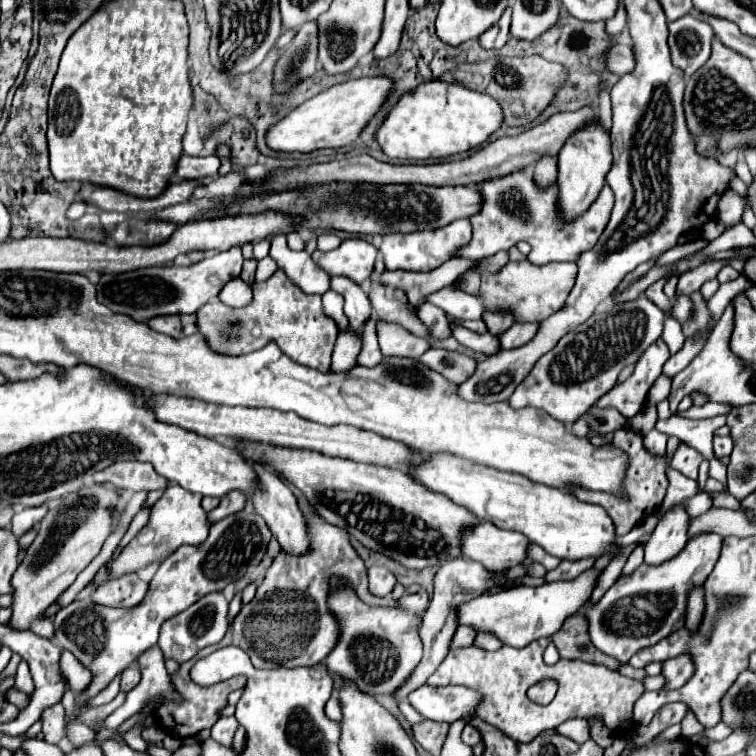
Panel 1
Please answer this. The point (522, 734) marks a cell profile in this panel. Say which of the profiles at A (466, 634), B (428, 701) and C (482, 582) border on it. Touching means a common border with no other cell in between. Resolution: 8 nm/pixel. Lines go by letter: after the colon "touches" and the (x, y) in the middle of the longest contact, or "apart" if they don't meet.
A: touches (461, 647)
B: touches (461, 686)
C: touches (438, 666)

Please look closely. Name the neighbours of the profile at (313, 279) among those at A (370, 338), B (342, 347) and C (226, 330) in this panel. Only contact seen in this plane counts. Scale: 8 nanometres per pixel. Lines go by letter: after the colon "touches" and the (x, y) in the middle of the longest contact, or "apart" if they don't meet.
A: apart
B: apart
C: touches (296, 284)

